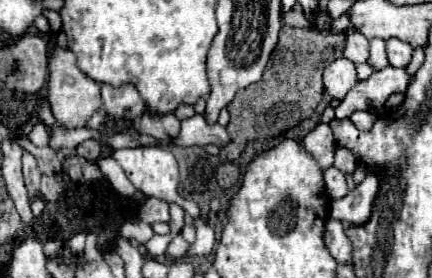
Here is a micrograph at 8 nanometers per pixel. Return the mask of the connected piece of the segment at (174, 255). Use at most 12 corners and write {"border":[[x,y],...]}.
{"border":[[181,234],[169,242],[165,256],[177,262],[187,256],[189,244]]}

